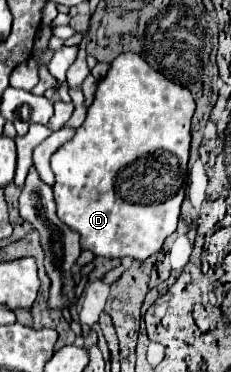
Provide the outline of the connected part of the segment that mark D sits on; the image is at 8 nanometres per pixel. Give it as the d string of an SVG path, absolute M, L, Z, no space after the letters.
M124 52L112 60L106 76L98 80L94 100L84 124L76 130L76 138L66 142L52 156L58 218L80 234L82 250L104 258L130 256L140 262L160 252L164 240L176 230L180 204L184 200L190 120L194 110L196 102L190 90L164 78L140 54Z

